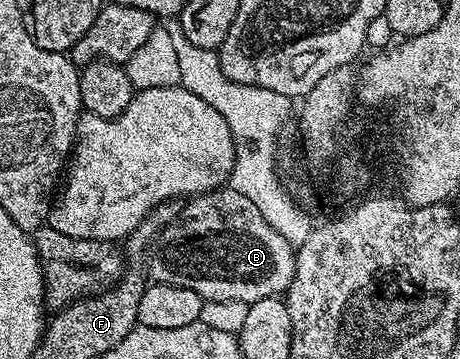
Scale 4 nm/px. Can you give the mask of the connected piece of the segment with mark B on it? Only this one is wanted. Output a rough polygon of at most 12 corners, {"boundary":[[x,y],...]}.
{"boundary":[[236,190],[160,232],[152,283],[206,301],[286,295],[296,247]]}

